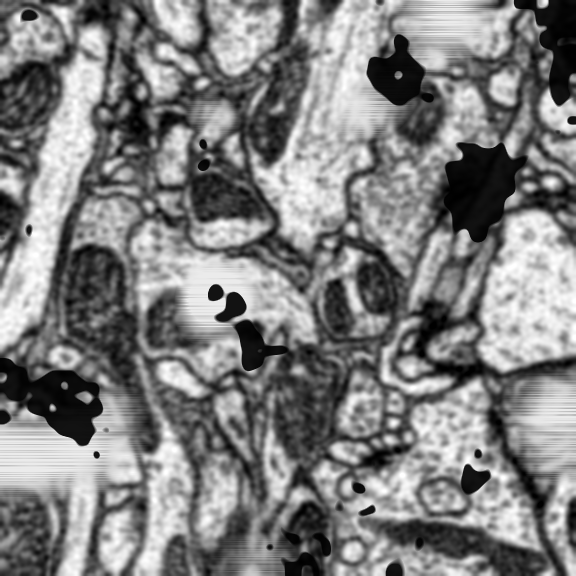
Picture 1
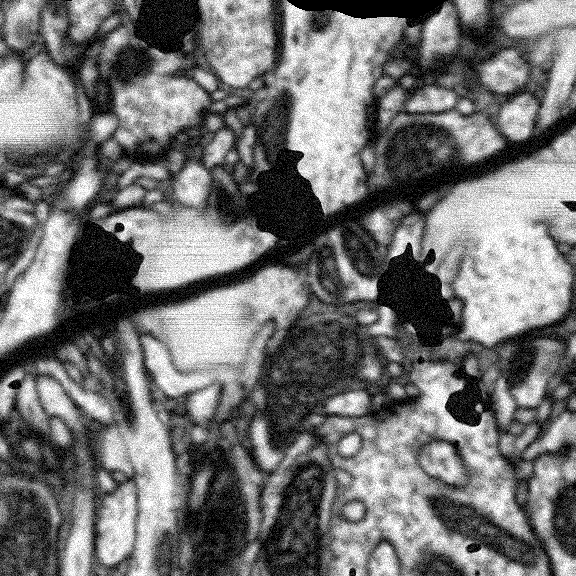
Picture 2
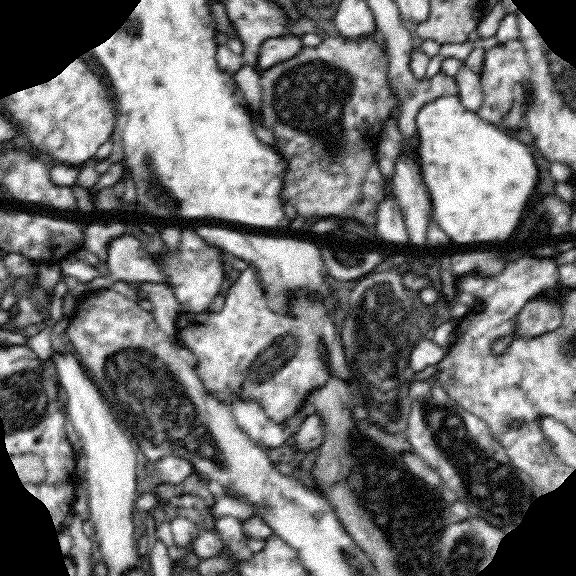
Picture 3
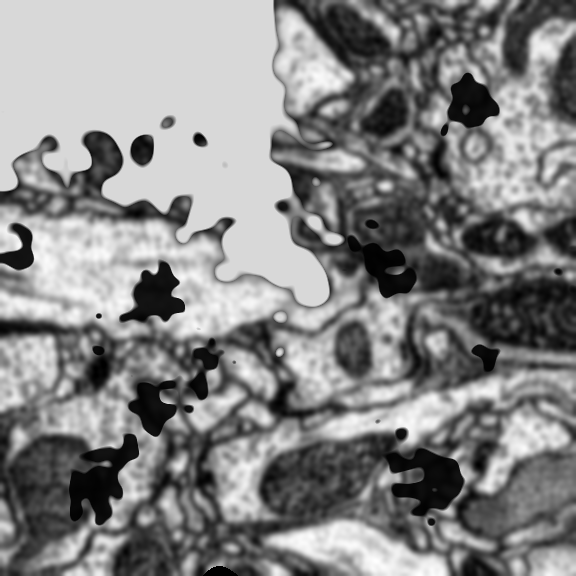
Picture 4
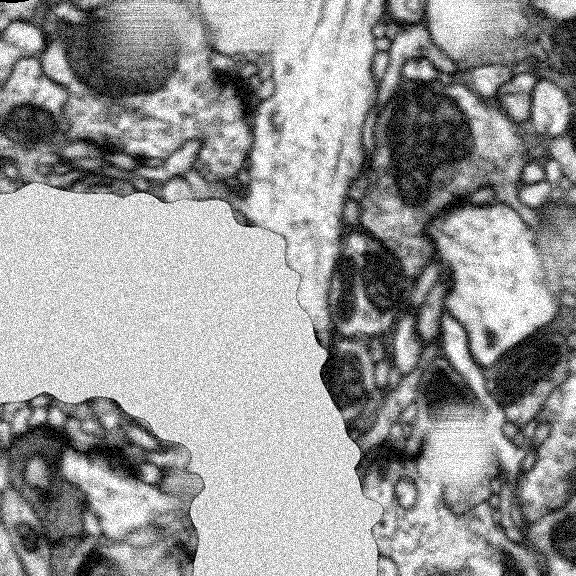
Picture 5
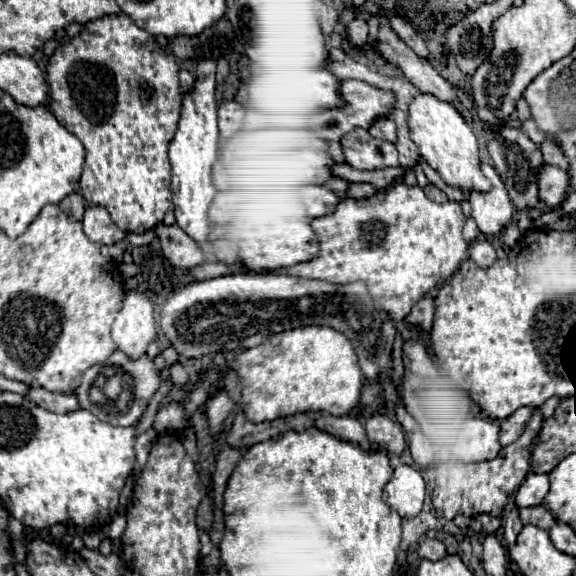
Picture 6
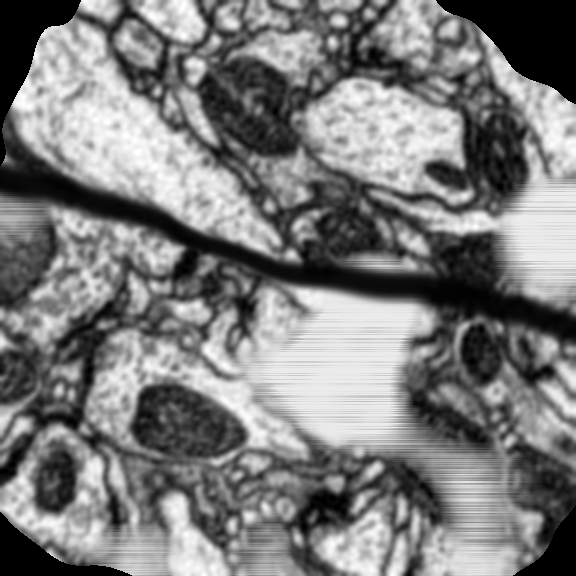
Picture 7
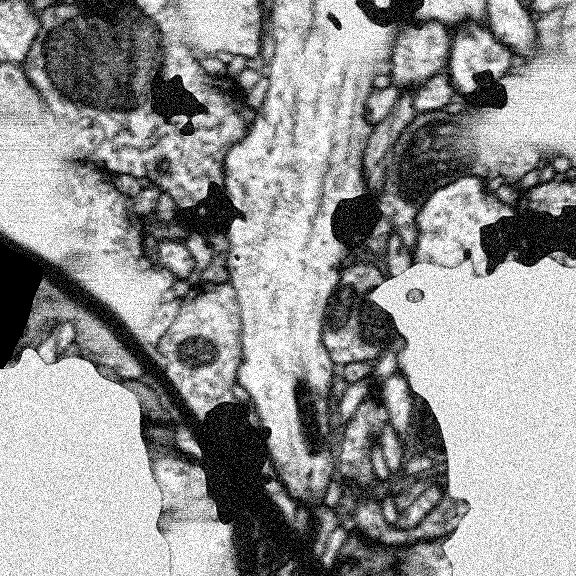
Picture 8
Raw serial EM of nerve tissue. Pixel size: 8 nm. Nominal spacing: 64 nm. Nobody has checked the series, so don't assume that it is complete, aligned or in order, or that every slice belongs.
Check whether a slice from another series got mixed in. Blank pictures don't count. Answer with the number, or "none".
6

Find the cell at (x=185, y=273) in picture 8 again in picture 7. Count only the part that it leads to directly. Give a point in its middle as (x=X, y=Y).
(x=198, y=311)

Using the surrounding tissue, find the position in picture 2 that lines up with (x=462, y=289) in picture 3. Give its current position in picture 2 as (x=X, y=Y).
(x=415, y=377)

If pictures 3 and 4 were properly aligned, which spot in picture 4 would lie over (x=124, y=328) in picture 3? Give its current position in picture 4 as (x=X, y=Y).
(x=251, y=462)

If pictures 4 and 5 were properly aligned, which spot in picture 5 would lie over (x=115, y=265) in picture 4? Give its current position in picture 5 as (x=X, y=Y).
(x=320, y=111)

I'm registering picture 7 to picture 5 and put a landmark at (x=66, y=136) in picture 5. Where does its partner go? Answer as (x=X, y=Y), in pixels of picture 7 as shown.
(x=46, y=353)

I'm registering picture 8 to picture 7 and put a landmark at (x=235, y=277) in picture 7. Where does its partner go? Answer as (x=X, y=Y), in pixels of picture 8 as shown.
(x=219, y=260)

